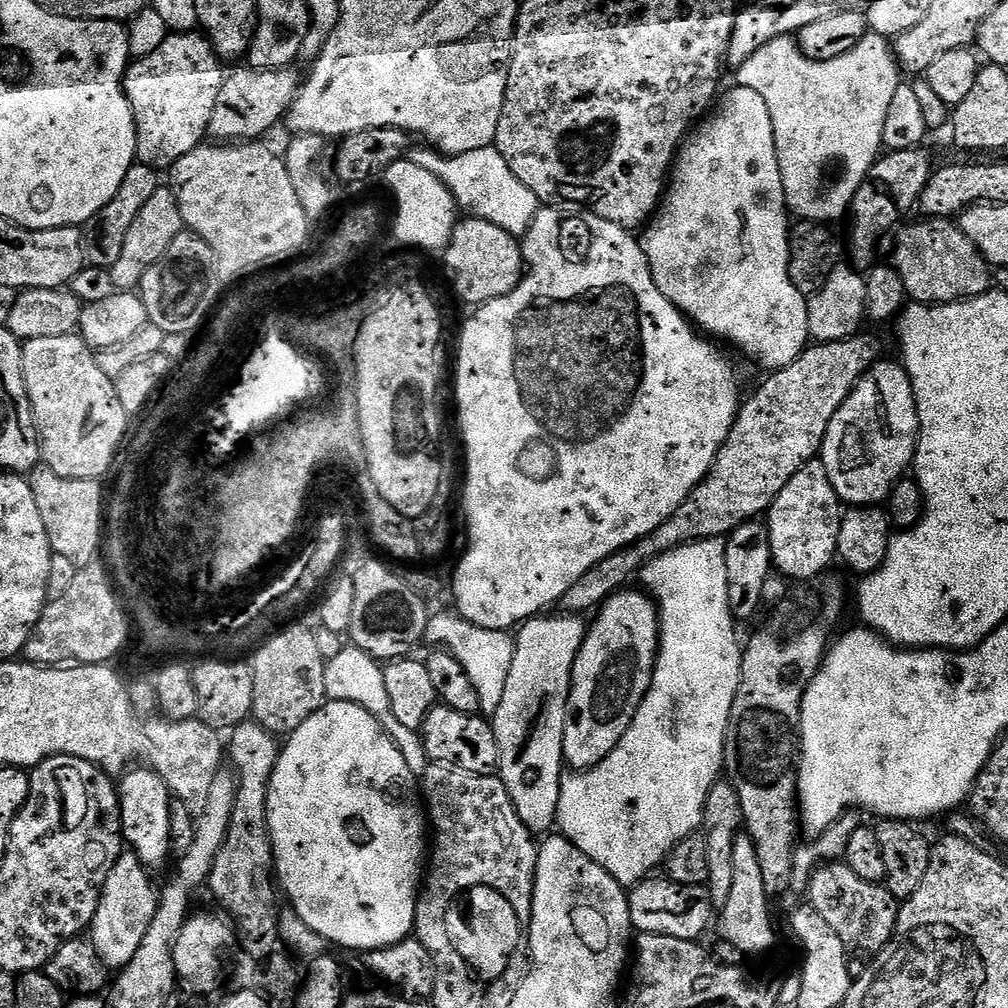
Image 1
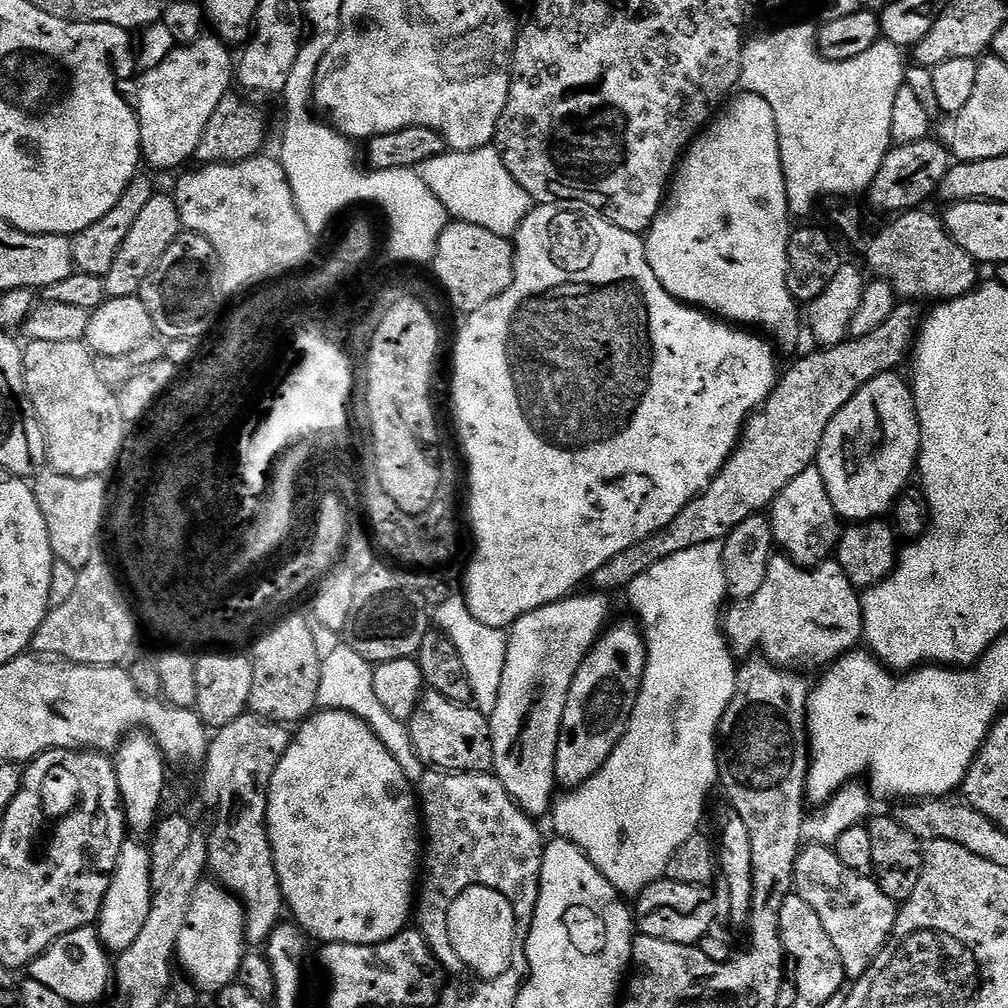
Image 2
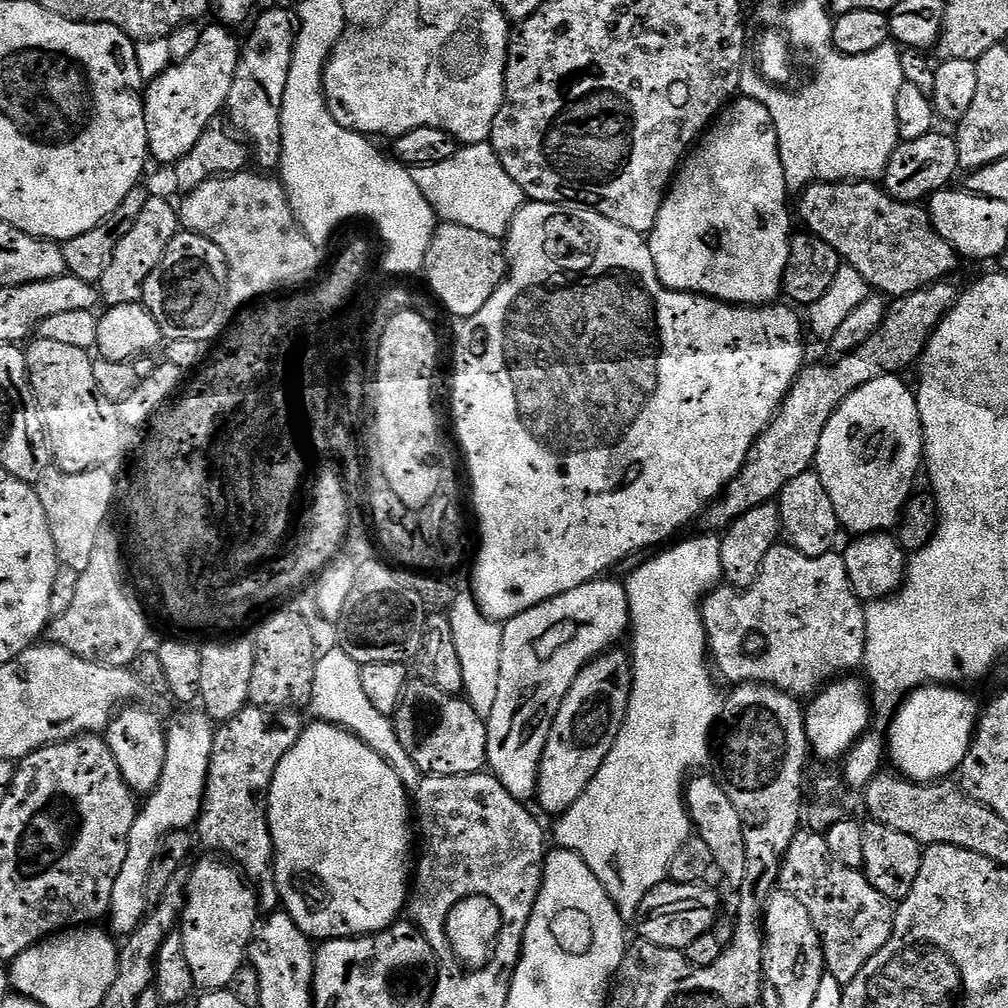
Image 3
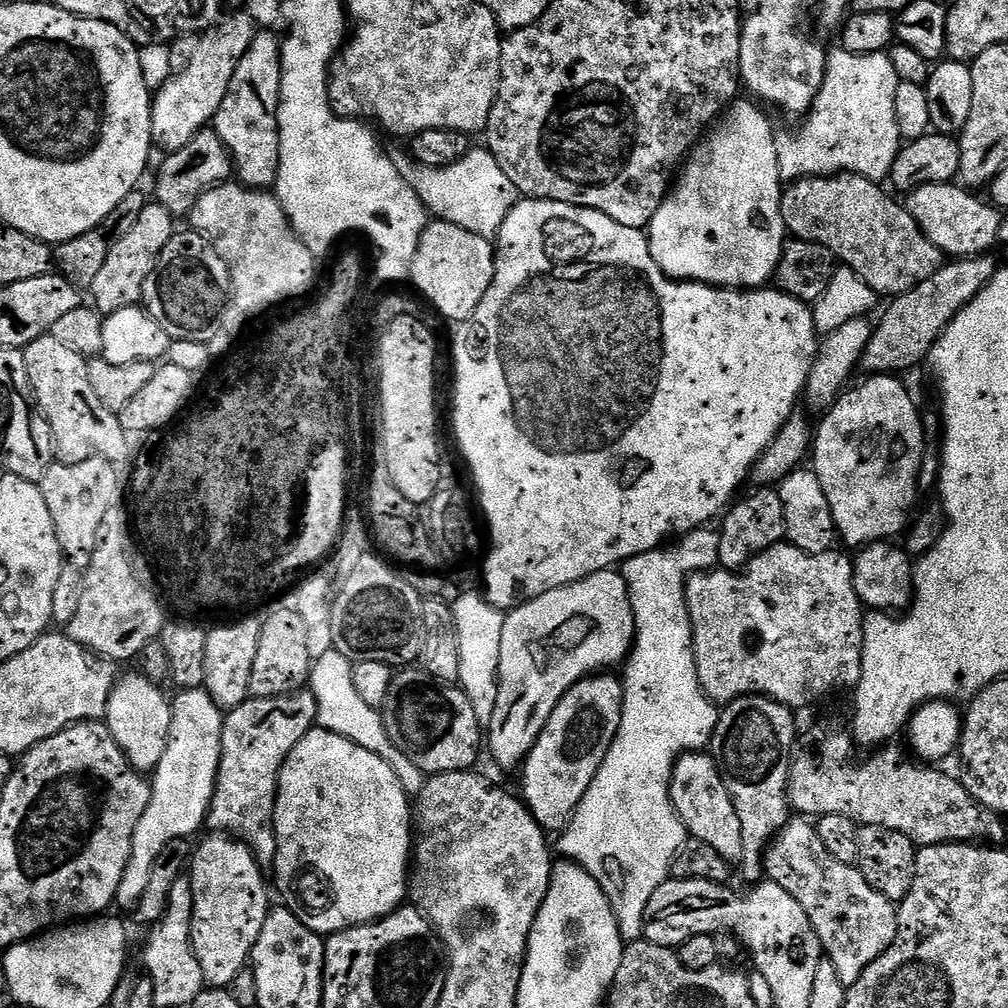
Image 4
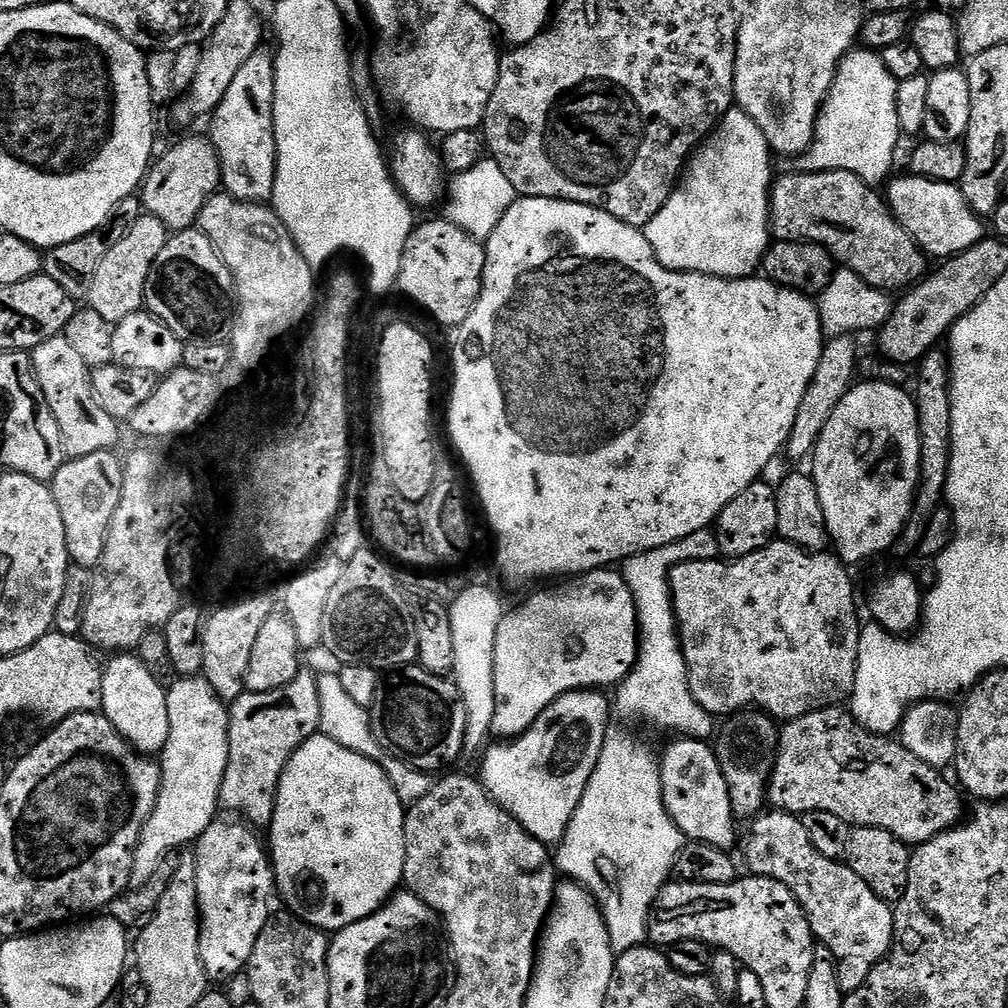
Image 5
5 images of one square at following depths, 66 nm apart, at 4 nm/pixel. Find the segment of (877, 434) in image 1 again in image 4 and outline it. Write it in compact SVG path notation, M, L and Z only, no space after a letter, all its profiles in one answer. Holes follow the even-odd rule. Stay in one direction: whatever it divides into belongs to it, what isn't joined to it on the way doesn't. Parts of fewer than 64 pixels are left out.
M876 374L868 378L865 384L858 385L857 388L855 386L849 387L836 401L836 405L823 413L821 420L824 421L821 422L820 428L818 424L814 432L814 443L810 449L810 464L815 471L818 482L822 482L822 490L826 490L826 502L830 502L830 514L834 514L836 535L841 541L845 540L852 547L852 550L862 549L868 544L891 541L896 538L892 536L898 535L900 531L901 535L909 527L910 517L913 515L912 507L916 504L916 492L918 493L920 488L920 463L924 457L924 445L926 443L924 439L924 421L921 409L916 409L911 394L896 380L899 379L892 374Z

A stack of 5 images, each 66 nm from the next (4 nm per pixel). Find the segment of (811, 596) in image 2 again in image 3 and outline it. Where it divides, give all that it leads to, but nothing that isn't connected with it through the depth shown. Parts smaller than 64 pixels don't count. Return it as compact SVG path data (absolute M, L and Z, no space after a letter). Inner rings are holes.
M778 542L762 558L762 570L748 588L717 586L700 605L708 635L708 651L714 672L721 681L737 684L772 684L797 698L808 698L829 682L855 673L863 665L866 650L864 604L850 586L846 562L839 551L807 556L787 542Z

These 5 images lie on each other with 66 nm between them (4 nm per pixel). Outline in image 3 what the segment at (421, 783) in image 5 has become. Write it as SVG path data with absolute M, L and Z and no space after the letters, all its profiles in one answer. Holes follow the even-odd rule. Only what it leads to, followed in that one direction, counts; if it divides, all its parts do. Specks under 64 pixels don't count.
M338 646L329 653L317 659L313 689L309 707L315 716L323 723L336 724L352 732L360 740L366 742L376 753L388 762L396 771L398 778L405 786L413 783L414 769L412 759L402 750L401 743L397 740L396 728L391 717L378 710L362 687L360 664L350 658L348 654Z

